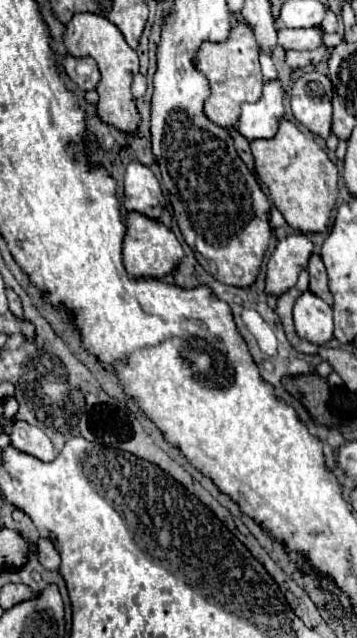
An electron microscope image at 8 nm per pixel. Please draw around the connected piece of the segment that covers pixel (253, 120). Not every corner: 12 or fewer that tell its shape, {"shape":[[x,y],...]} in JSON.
{"shape":[[279,80],[255,104],[241,106],[237,130],[259,140],[277,134],[283,116]]}

